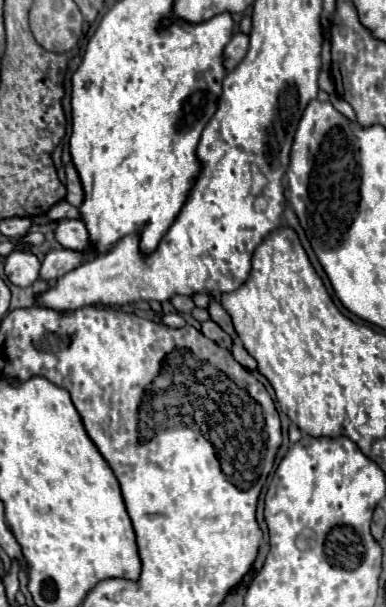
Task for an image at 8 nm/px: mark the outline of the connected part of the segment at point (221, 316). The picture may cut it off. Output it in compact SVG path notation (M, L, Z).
M211 298L207 312L209 312L209 316L211 316L211 320L213 320L213 322L217 322L217 324L227 332L227 334L231 334L233 338L237 338L237 334L235 334L235 330L233 330L233 324L231 324L229 314L223 310L223 306L221 306L217 300L213 300L213 298Z

